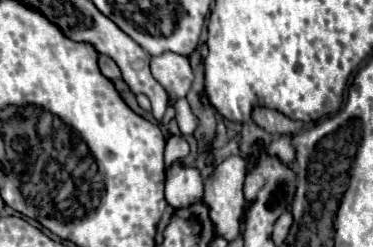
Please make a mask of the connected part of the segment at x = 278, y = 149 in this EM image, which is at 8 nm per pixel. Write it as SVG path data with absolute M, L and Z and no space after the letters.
M287 135L275 137L275 139L267 145L265 153L267 153L269 157L279 157L283 163L293 163L293 161L295 161L295 149L289 145L289 137L287 137Z

